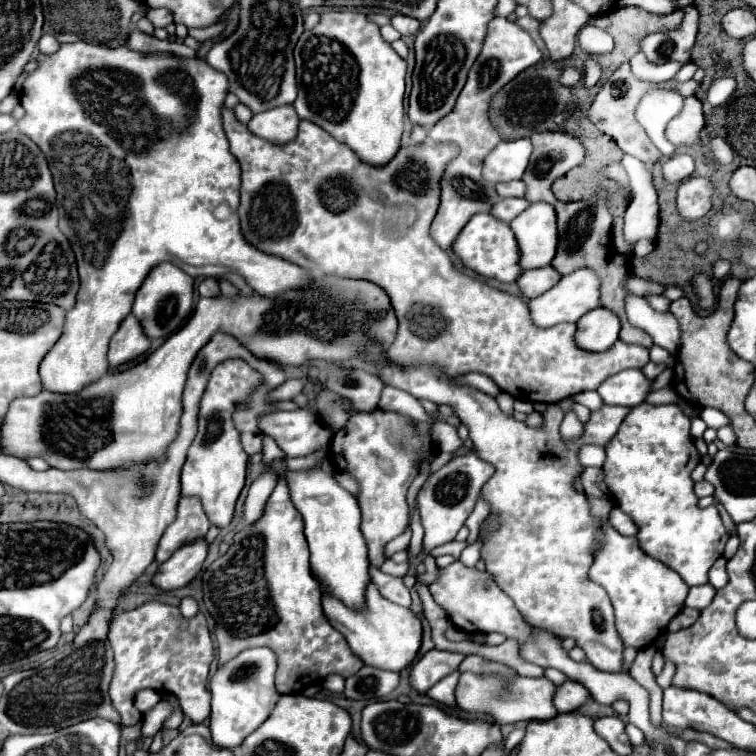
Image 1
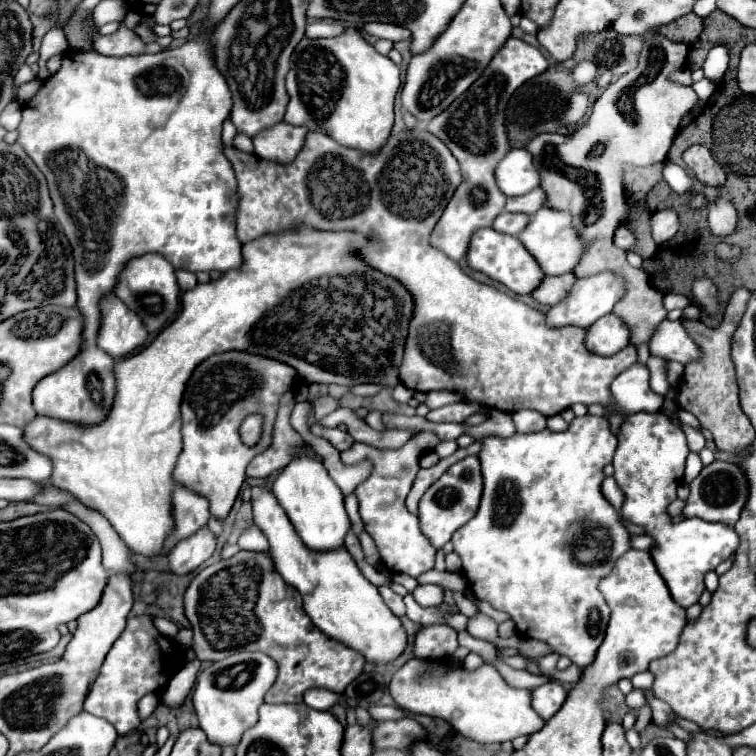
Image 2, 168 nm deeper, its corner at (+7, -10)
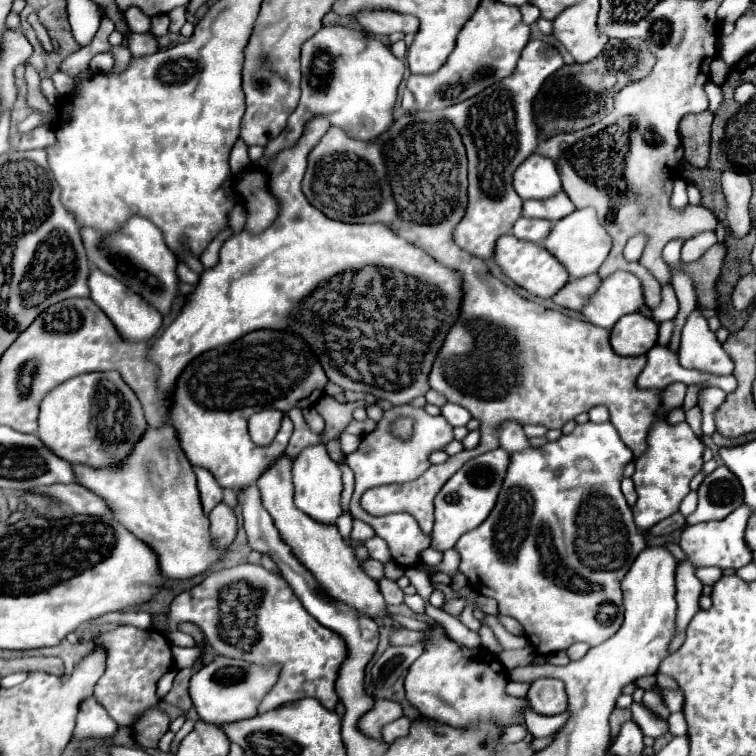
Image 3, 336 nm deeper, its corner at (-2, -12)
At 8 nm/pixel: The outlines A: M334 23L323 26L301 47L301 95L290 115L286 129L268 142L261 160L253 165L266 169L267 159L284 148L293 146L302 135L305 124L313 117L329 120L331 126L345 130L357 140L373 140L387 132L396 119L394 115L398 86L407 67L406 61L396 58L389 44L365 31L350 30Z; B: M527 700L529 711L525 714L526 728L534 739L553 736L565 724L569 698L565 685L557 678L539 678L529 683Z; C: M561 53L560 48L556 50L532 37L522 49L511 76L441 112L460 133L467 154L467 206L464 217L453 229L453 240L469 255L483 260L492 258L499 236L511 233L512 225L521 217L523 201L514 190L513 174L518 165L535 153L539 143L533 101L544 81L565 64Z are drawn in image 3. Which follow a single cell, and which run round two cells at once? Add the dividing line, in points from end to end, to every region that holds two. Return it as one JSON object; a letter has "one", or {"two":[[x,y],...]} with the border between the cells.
{"A":"one","B":{"two":[[530,708],[538,714],[548,716],[566,713]]},"C":"one"}

